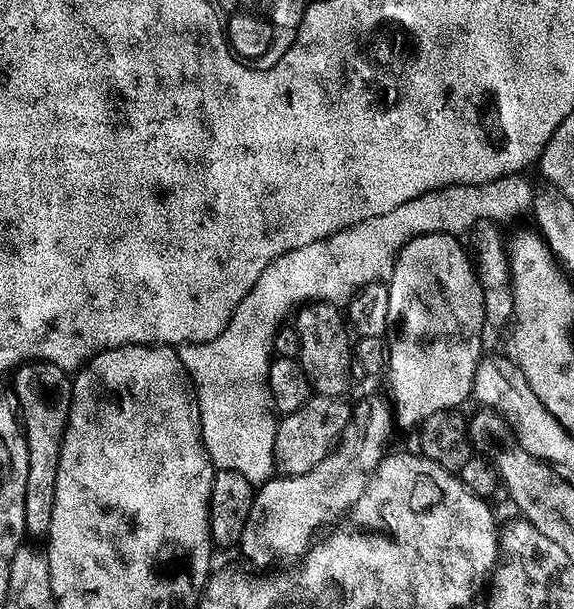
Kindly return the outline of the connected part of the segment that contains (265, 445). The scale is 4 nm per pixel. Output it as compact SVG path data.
M523 176L483 182L480 186L446 186L440 190L425 192L413 200L405 200L405 204L393 208L393 212L385 212L385 216L361 220L361 224L346 226L344 230L338 230L325 240L317 240L317 244L305 244L305 248L285 252L273 259L261 272L261 276L257 276L257 284L249 288L245 300L237 304L221 336L208 342L196 342L178 351L183 373L193 387L193 401L199 415L199 426L203 430L203 443L216 470L237 472L237 476L245 476L245 480L249 480L253 488L271 481L276 473L273 440L277 415L271 404L271 394L267 390L267 377L275 349L275 334L292 317L296 308L309 302L346 304L363 286L383 282L390 275L395 267L395 258L401 248L409 244L409 240L426 234L466 235L473 228L473 224L480 220L501 222L522 210L530 211L532 197L533 189L531 190Z

